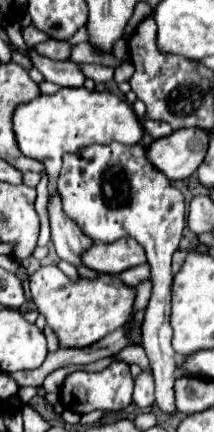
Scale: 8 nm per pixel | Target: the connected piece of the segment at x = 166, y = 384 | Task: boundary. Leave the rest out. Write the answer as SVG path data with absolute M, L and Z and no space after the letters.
M119 142L91 144L75 154L63 158L63 168L57 180L57 190L63 200L67 216L75 218L79 228L99 242L115 242L119 238L135 238L147 252L151 264L153 292L143 320L143 348L147 352L153 376L155 376L155 404L161 412L173 416L175 408L175 378L177 362L171 346L171 258L179 248L179 240L185 226L185 202L177 188L155 170L145 158L145 148L125 146Z

